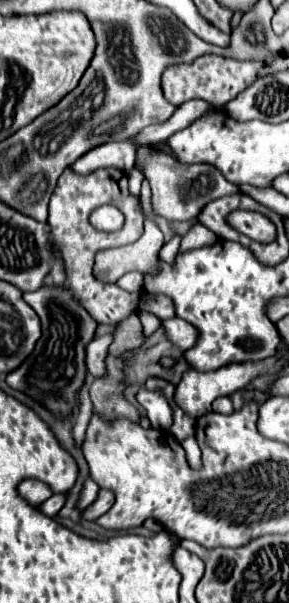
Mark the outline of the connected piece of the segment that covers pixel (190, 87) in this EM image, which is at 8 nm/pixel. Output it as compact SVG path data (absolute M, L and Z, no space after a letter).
M206 54L190 64L178 64L178 66L166 68L166 72L162 74L162 90L164 90L166 100L174 106L178 106L186 100L204 98L206 102L218 104L222 108L226 102L230 102L234 96L238 96L238 92L242 92L256 80L256 74L262 66L264 66L262 62L238 62L232 58Z

